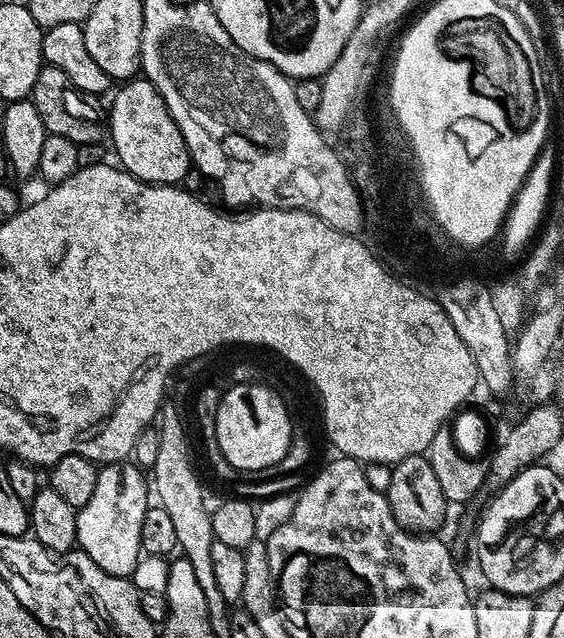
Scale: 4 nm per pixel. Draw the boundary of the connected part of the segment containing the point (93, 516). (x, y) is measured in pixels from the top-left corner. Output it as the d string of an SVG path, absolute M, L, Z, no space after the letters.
M107 463L97 475L97 487L89 503L75 515L78 548L109 575L130 578L141 558L141 523L149 504L149 481L144 470L134 463Z

